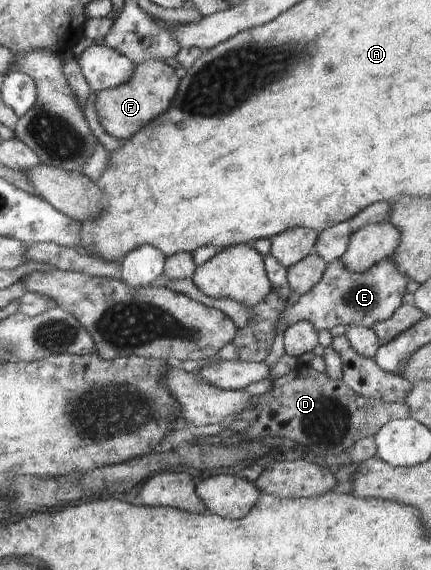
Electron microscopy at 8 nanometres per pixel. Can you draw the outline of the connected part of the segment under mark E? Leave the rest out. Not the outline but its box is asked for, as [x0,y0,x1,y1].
[276,256,410,331]

